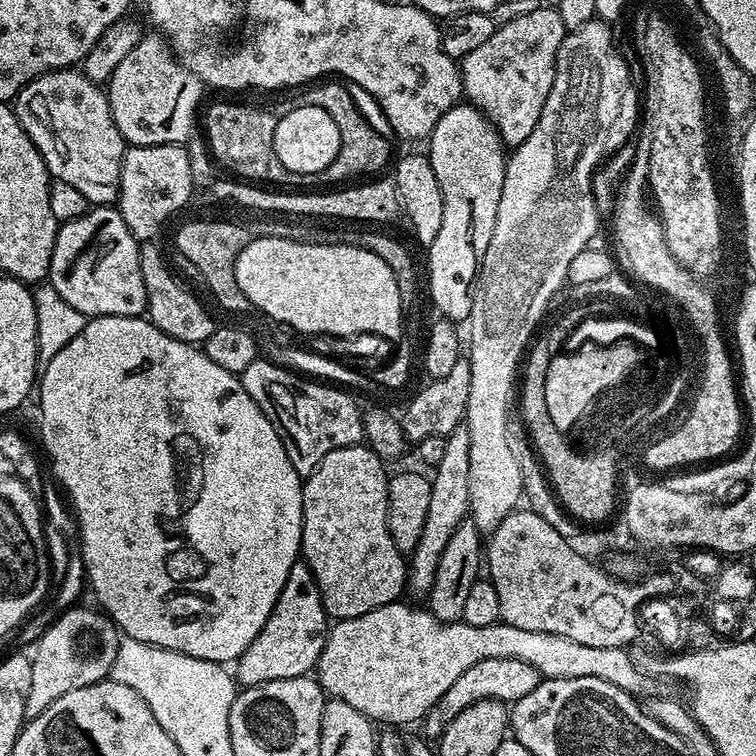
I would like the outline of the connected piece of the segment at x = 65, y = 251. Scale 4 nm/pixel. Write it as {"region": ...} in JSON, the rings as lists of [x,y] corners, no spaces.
{"region":[[[92,206],[88,211],[83,212],[80,216],[75,216],[73,220],[65,220],[57,227],[56,241],[54,242],[54,250],[52,251],[52,261],[48,267],[47,279],[50,284],[56,288],[57,292],[63,297],[70,307],[74,307],[80,311],[86,318],[93,316],[138,316],[143,317],[148,311],[148,291],[144,285],[144,278],[142,276],[142,266],[140,265],[140,258],[142,255],[141,241],[137,240],[133,234],[130,226],[126,224],[122,218],[119,207],[116,206]]]}

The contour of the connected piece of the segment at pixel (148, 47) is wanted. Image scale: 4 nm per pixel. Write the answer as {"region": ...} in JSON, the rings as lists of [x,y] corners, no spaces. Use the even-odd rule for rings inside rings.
{"region":[[[159,35],[156,36],[141,38],[106,81],[110,110],[129,145],[187,145],[198,124],[196,107],[200,104],[202,81],[176,59],[171,47]]]}

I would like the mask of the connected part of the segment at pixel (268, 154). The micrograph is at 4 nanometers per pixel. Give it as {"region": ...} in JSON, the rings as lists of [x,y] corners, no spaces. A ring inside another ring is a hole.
{"region":[[[212,104],[208,108],[208,117],[203,117],[202,128],[206,133],[207,146],[217,165],[225,164],[231,175],[248,182],[263,182],[268,186],[284,186],[290,180],[290,173],[278,162],[274,150],[272,131],[276,128],[277,117],[271,116],[264,108],[255,108],[252,104]]]}

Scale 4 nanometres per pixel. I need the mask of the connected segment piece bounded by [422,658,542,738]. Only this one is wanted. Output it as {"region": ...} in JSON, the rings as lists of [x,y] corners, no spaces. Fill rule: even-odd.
{"region":[[[486,658],[482,662],[470,666],[470,670],[466,670],[466,674],[462,674],[462,678],[458,678],[458,682],[454,682],[454,686],[450,686],[450,690],[446,690],[446,694],[442,694],[442,698],[438,702],[434,702],[434,706],[423,718],[422,727],[425,732],[423,735],[425,737],[443,737],[444,733],[448,731],[450,721],[456,720],[458,714],[462,714],[468,708],[479,705],[479,700],[496,699],[514,702],[518,698],[530,694],[530,690],[534,690],[534,686],[538,686],[541,679],[540,669],[535,664],[531,664],[529,660]]]}

